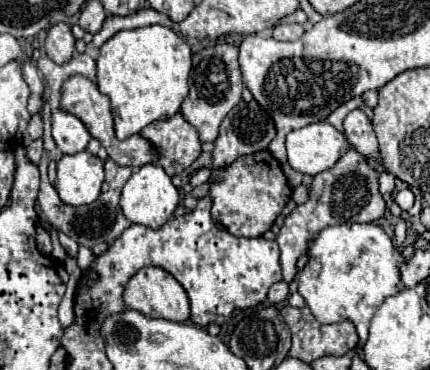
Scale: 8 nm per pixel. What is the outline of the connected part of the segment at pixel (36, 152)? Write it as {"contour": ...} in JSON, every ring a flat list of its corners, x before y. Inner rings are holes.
{"contour":[[37,139,33,141,31,145,27,145,27,157,33,165,39,165,39,159,41,159,41,153,43,153,43,141]]}

